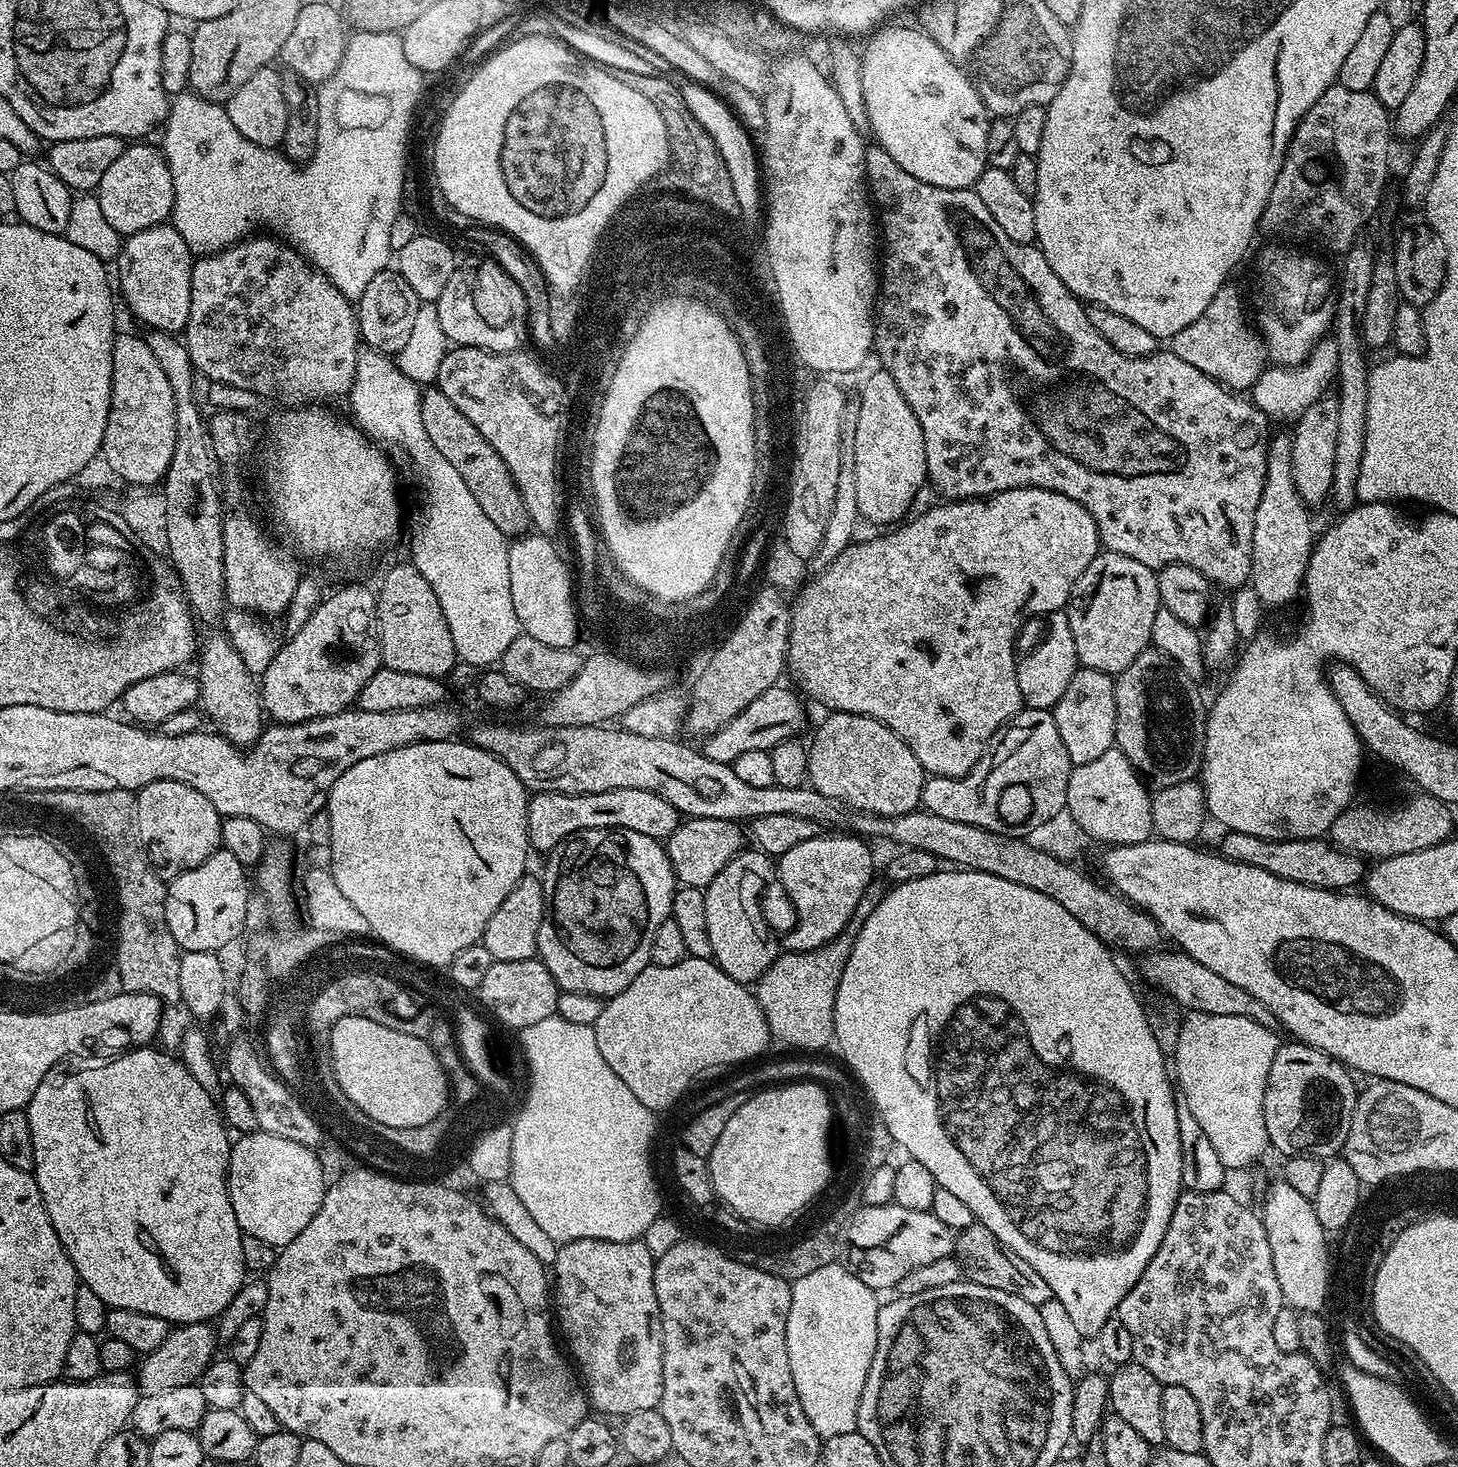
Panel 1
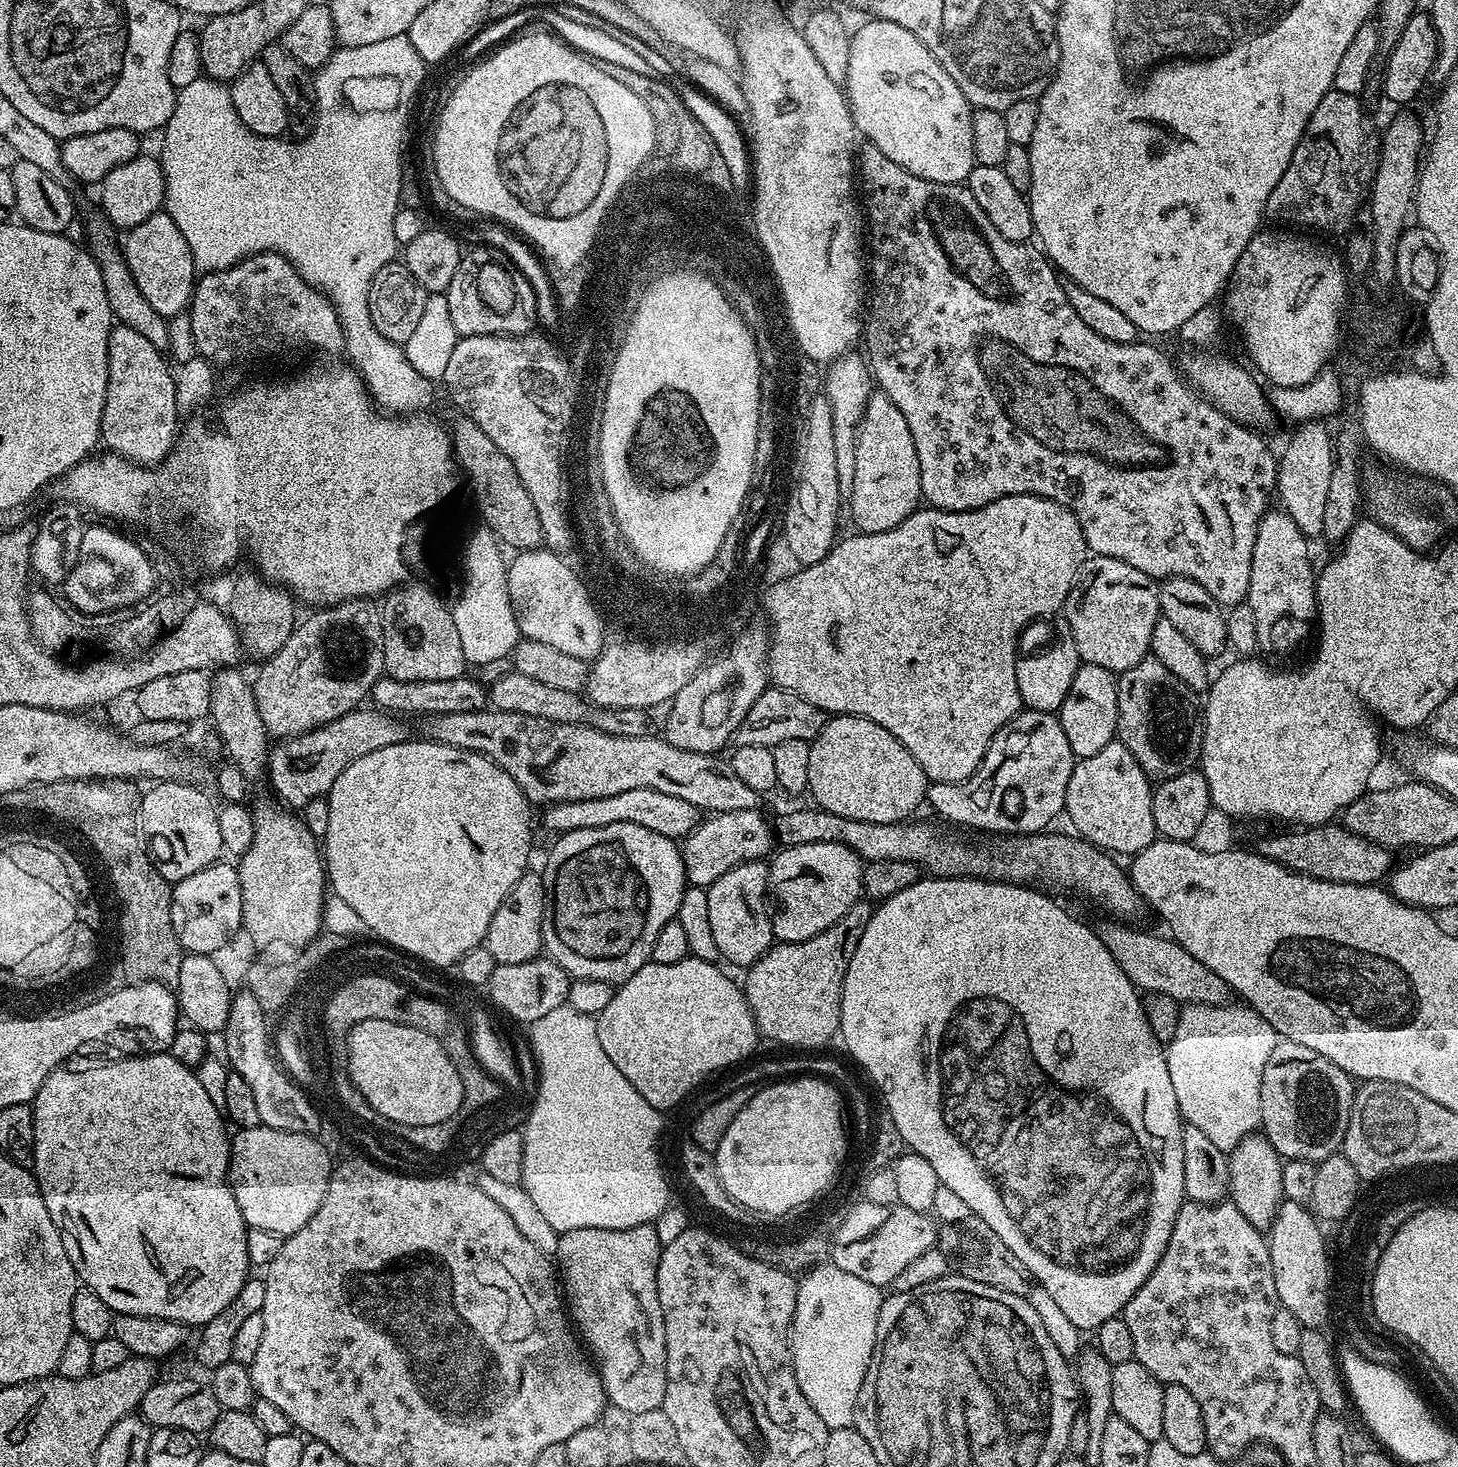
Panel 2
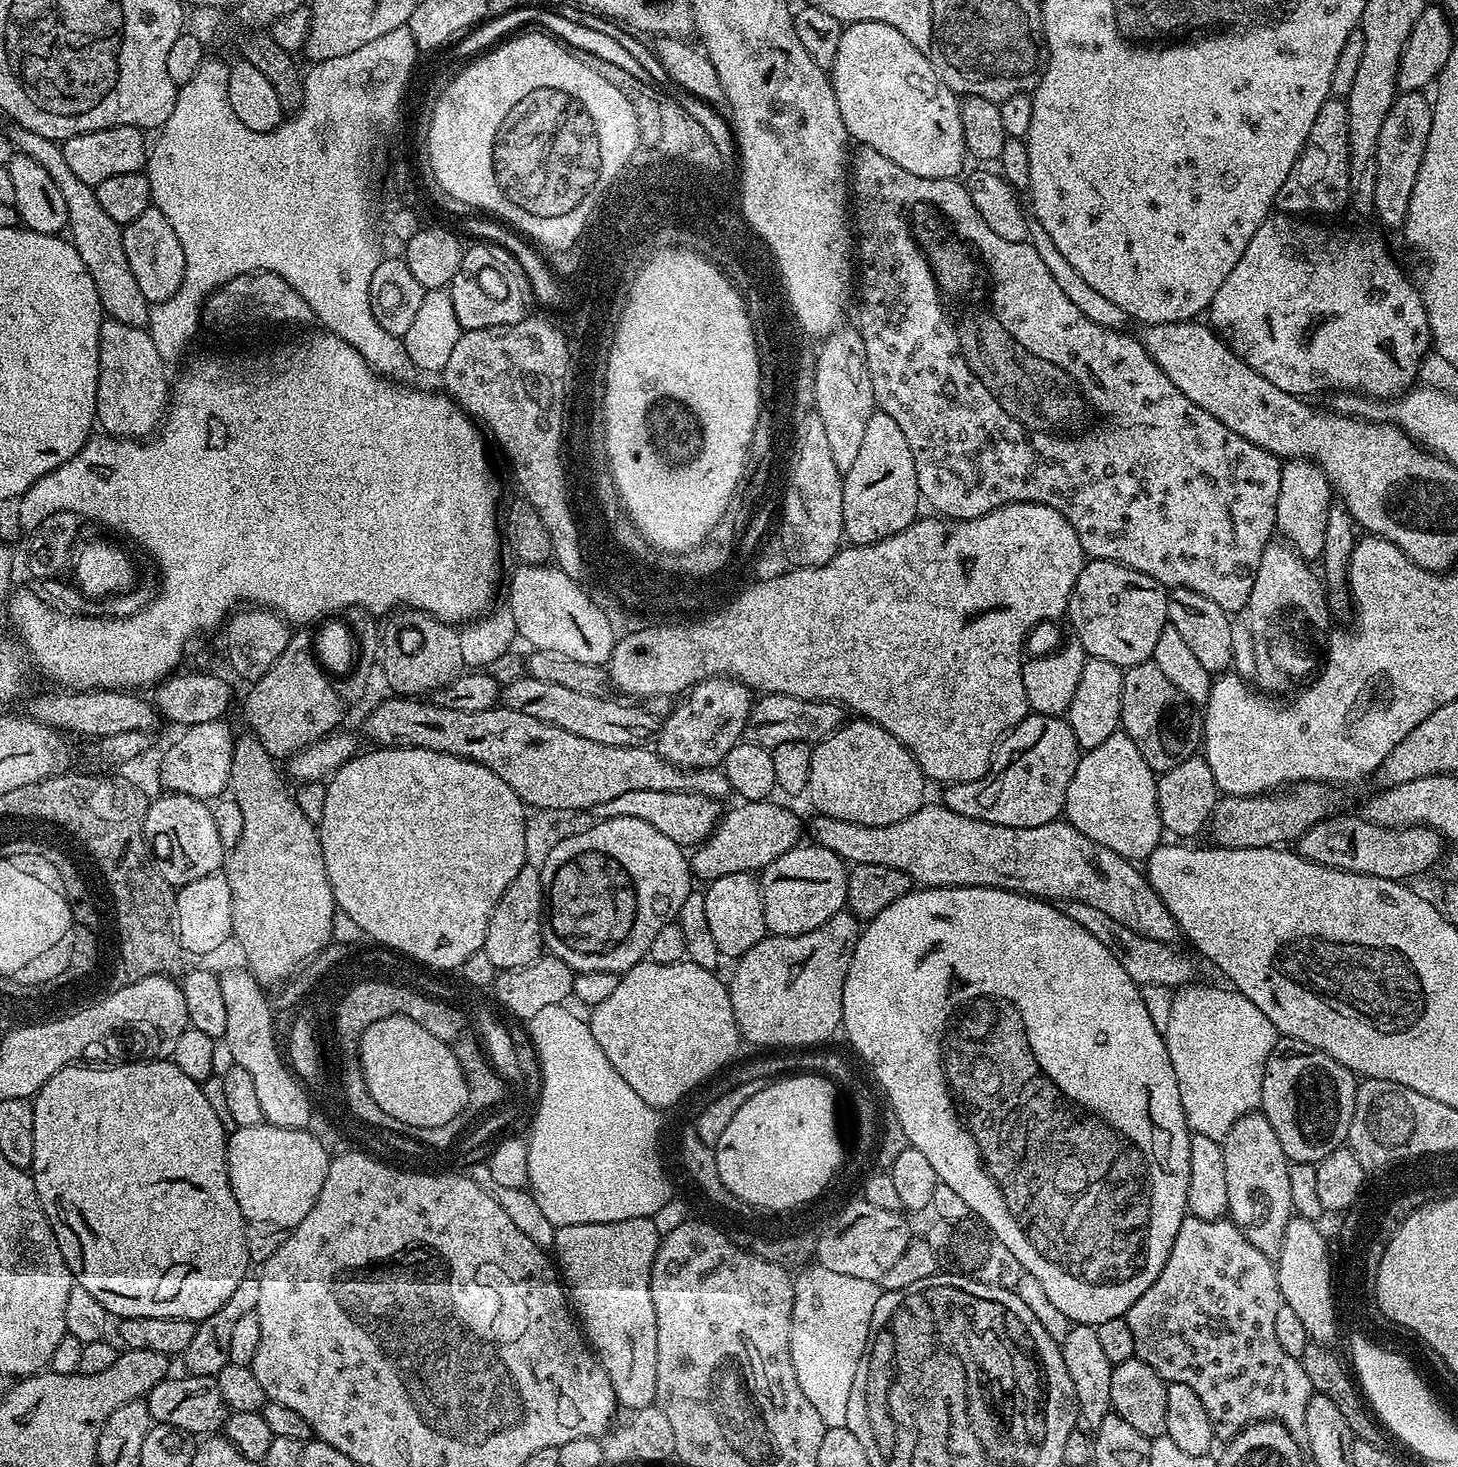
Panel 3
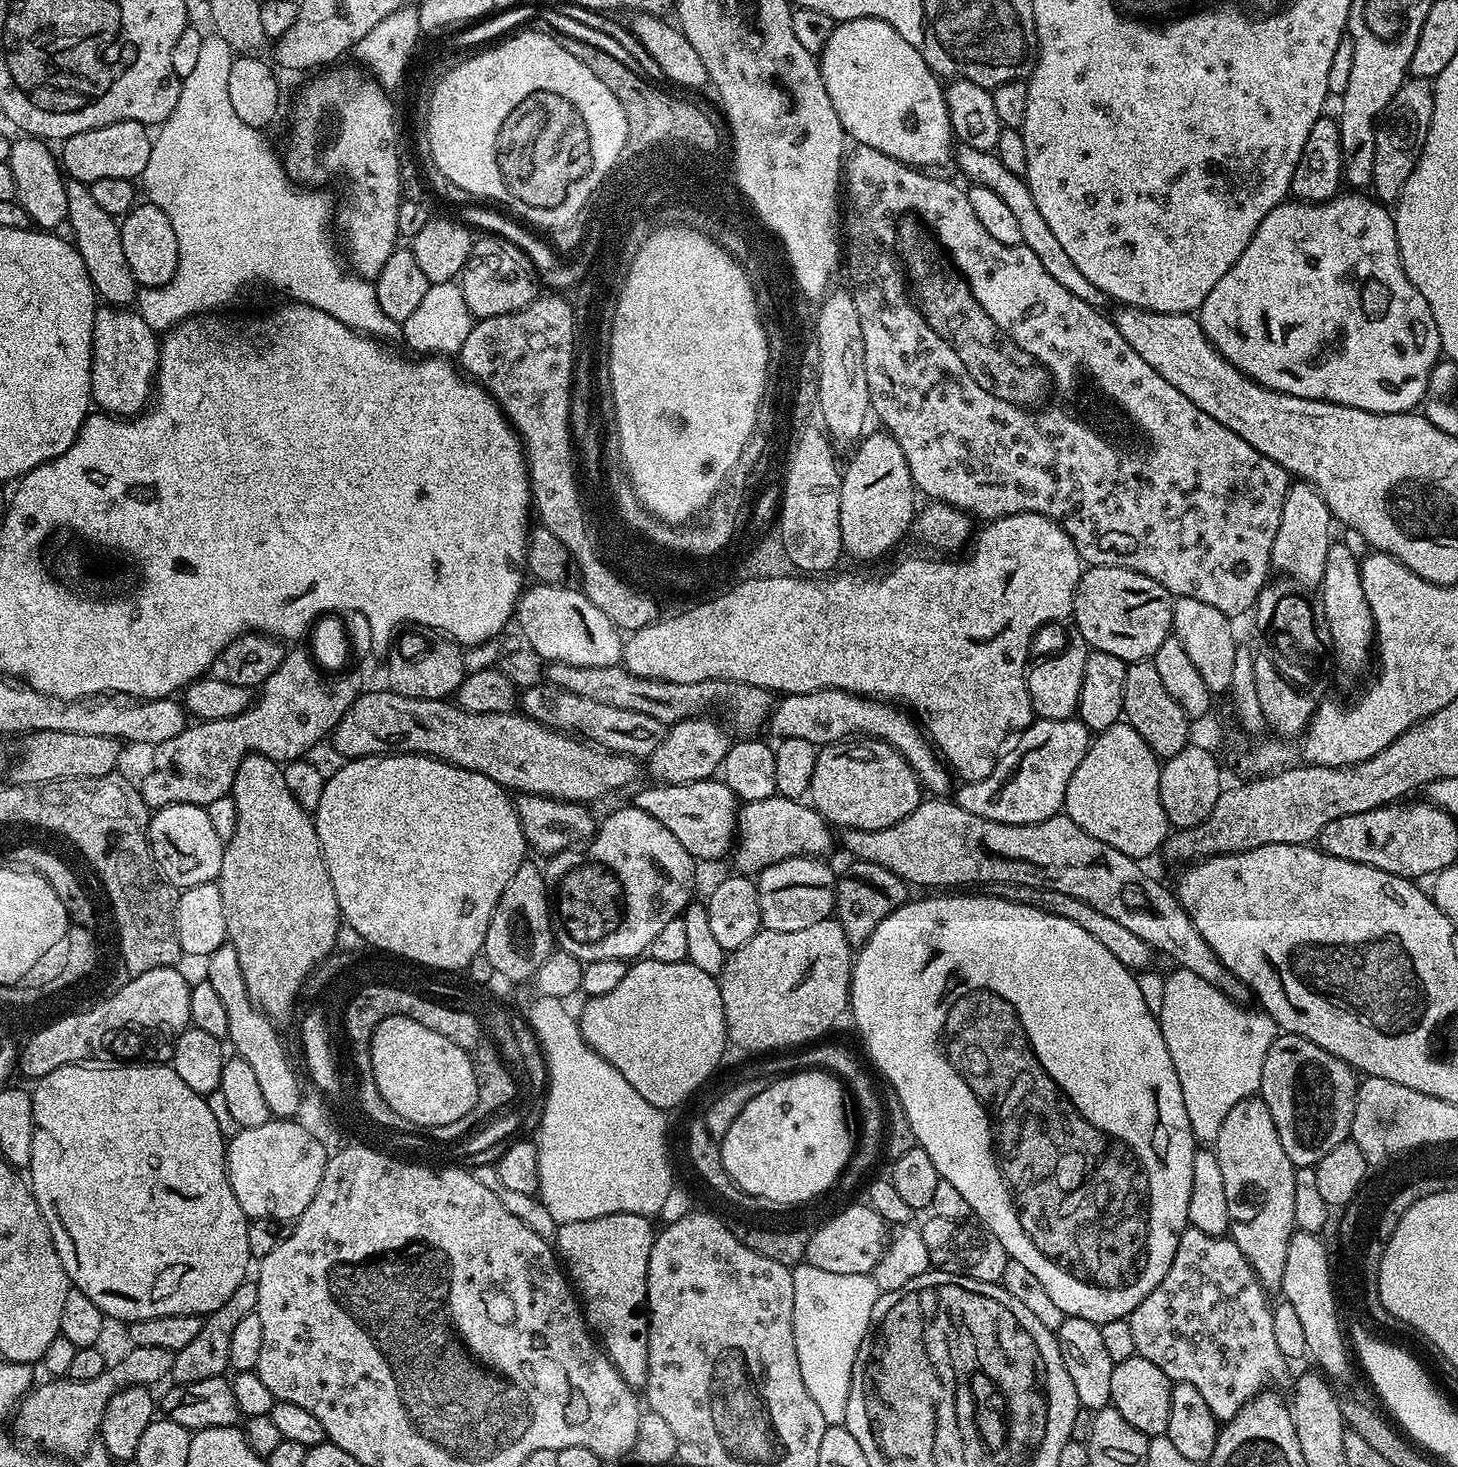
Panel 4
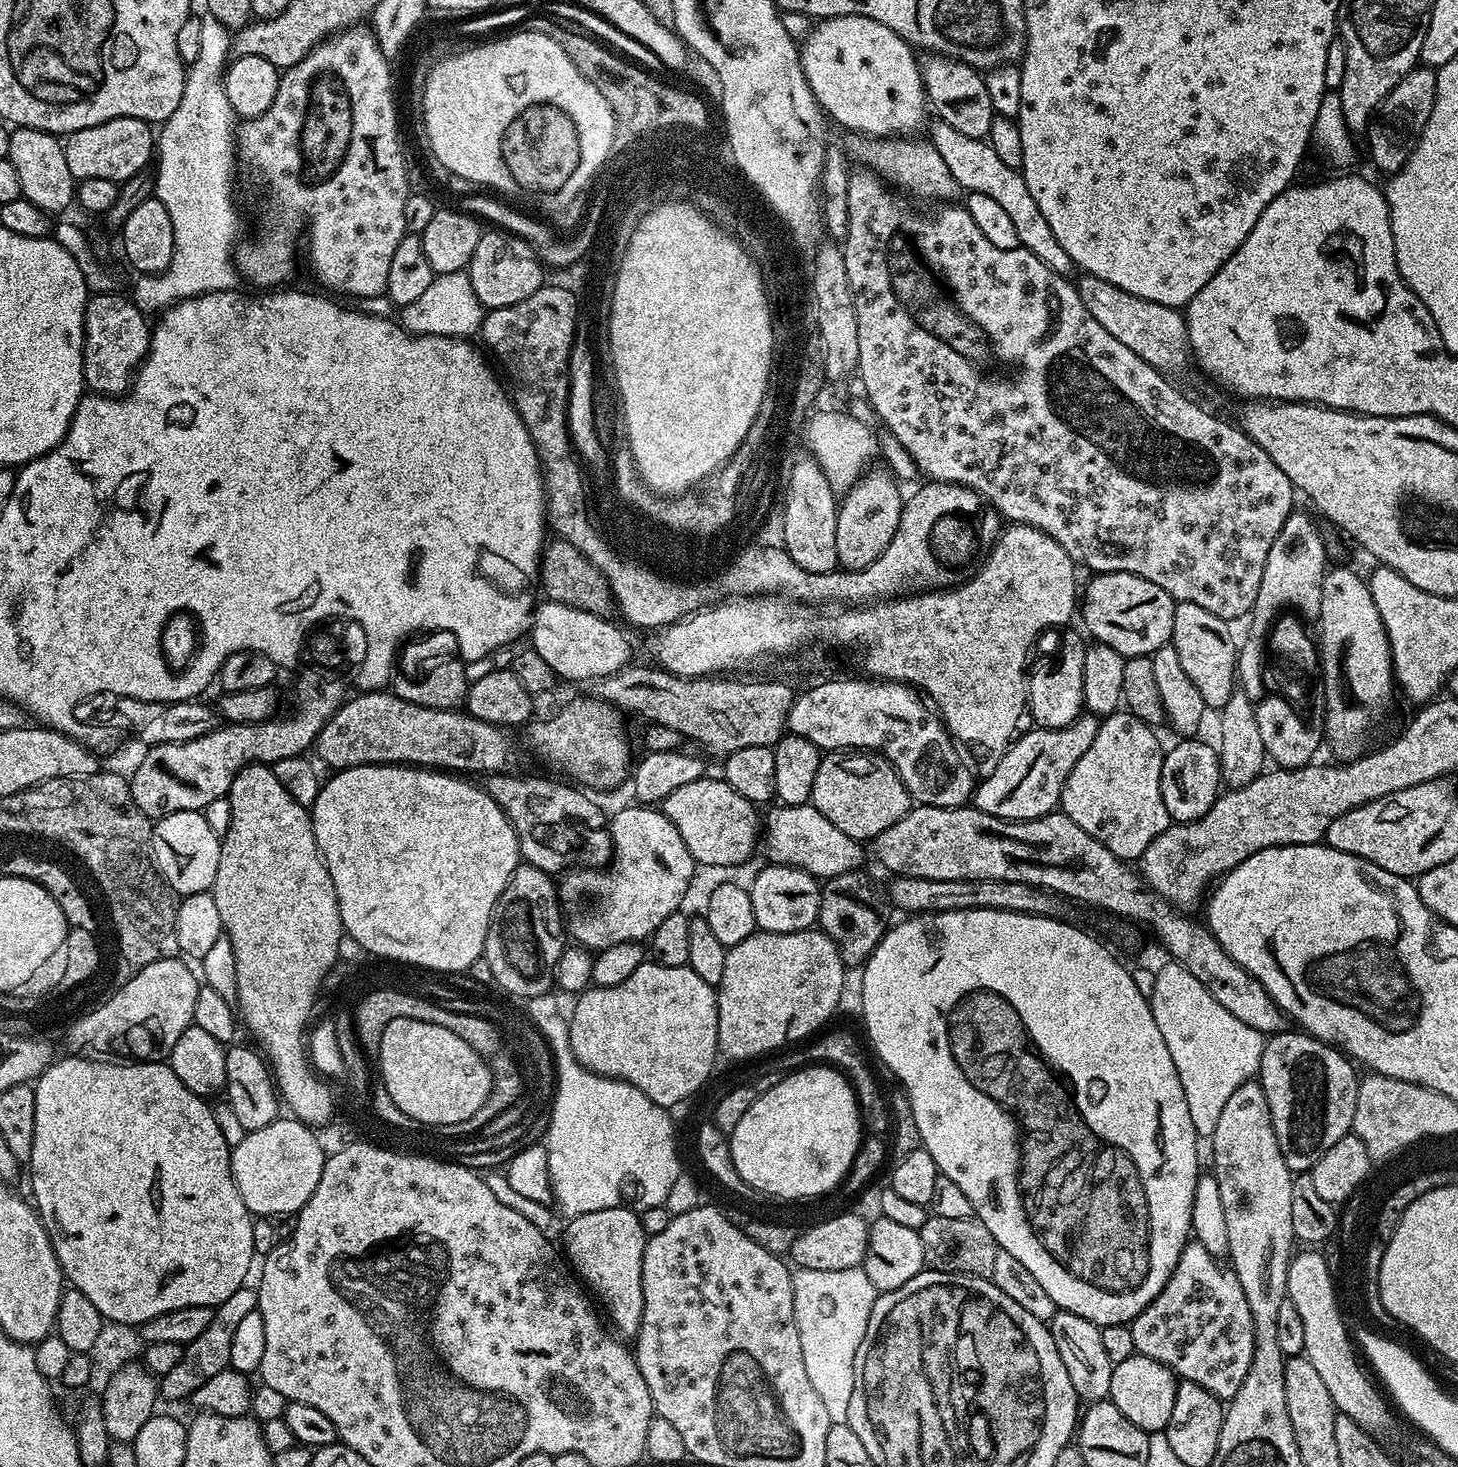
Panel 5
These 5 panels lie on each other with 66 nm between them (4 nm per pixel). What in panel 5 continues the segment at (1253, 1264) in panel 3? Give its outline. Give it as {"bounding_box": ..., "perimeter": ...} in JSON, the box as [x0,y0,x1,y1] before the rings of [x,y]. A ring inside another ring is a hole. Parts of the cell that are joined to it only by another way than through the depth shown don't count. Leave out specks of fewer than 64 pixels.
{"bounding_box":[1130,1242,1256,1402],"perimeter":[[[1189,1242],[1166,1286],[1130,1325],[1137,1353],[1162,1362],[1181,1381],[1189,1380],[1228,1402],[1238,1393],[1254,1358],[1256,1335],[1242,1282],[1206,1246]]]}

